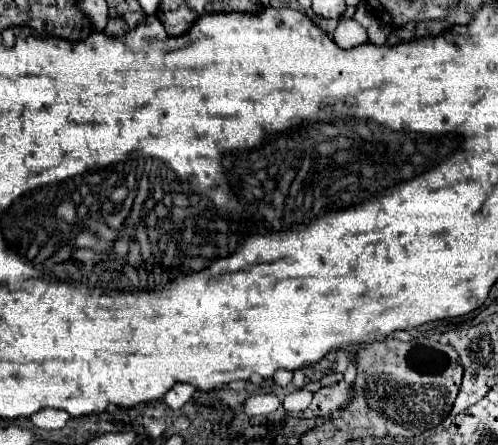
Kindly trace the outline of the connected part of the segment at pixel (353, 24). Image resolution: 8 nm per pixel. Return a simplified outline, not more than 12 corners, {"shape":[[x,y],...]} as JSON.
{"shape":[[353,18],[339,20],[333,40],[349,50],[367,42],[367,30]]}

